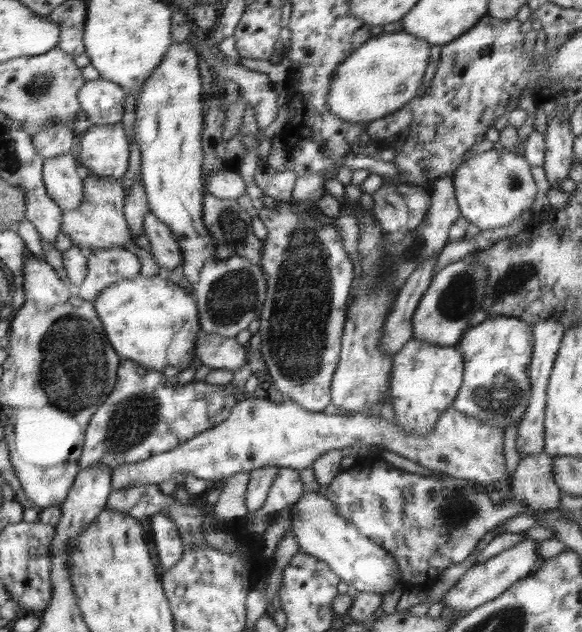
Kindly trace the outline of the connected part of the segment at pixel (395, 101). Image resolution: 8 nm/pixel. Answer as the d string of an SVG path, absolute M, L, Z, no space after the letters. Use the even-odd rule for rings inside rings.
M405 31L379 34L339 64L326 98L327 108L342 121L370 123L390 115L417 96L431 52L431 43Z

